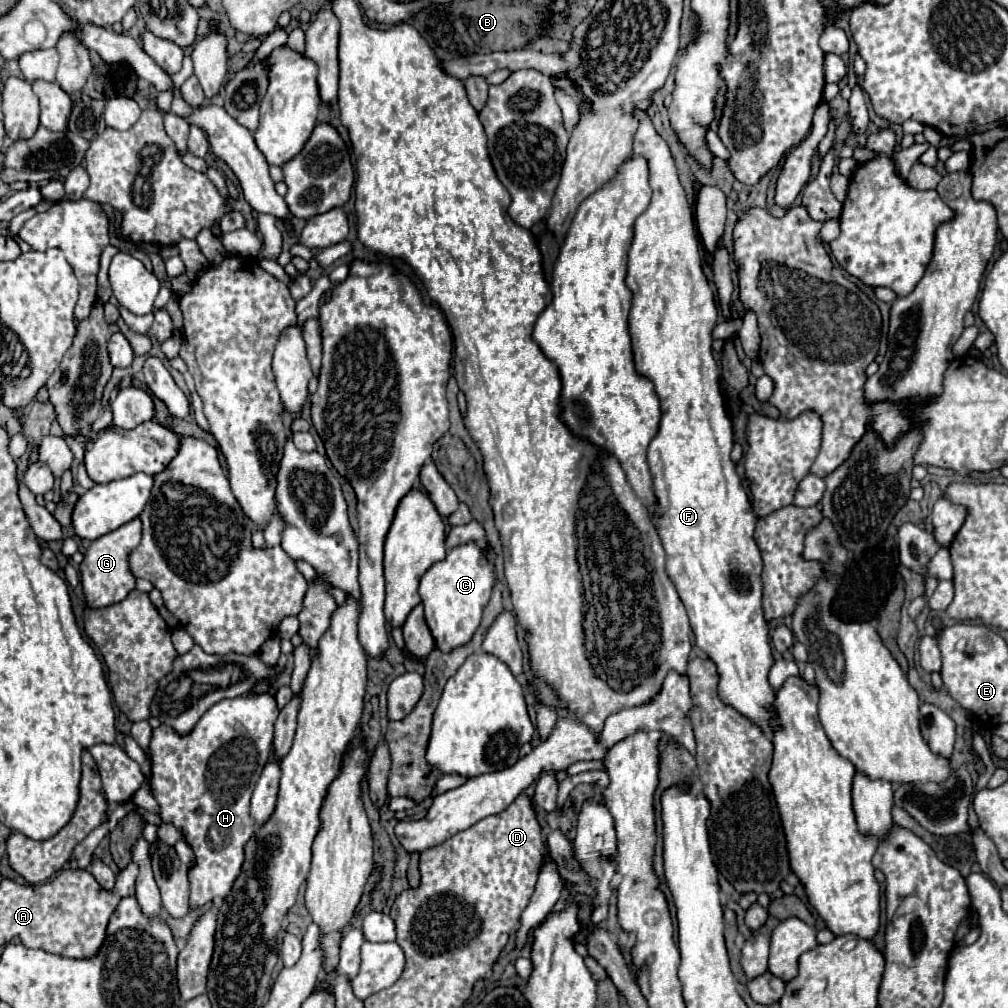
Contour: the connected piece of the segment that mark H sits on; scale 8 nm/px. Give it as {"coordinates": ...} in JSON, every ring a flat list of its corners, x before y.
{"coordinates":[[271,693,261,695,245,695,235,699,223,699,213,705,195,725,195,729,179,737,171,727,161,725,153,731,151,739,151,787,153,795,161,807,161,819,165,823,173,823,191,845,197,861,189,869,191,881,191,907,203,907,209,901,223,899,237,873,241,873,241,865,245,861,245,843,255,833,255,823,249,817,249,799,255,789,255,783,269,759,271,743,273,743,273,723,279,715,279,707]]}

